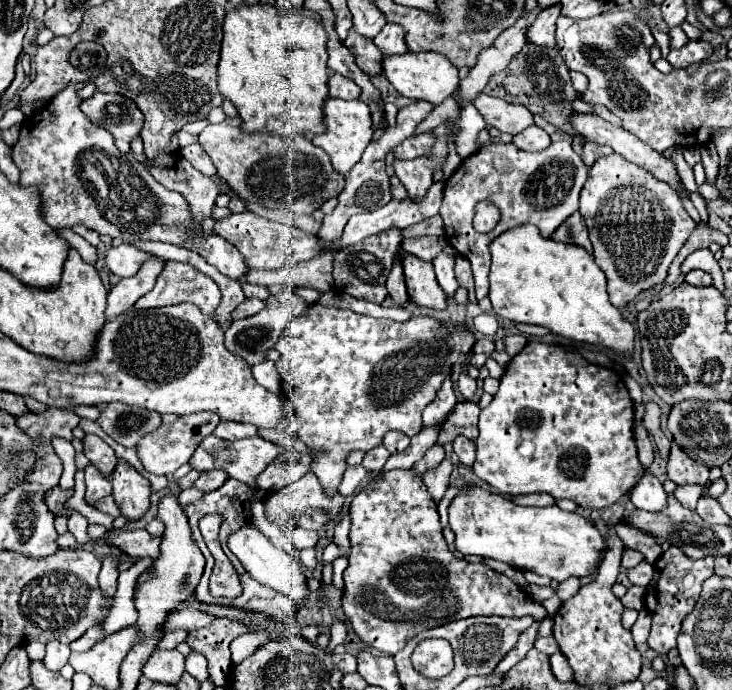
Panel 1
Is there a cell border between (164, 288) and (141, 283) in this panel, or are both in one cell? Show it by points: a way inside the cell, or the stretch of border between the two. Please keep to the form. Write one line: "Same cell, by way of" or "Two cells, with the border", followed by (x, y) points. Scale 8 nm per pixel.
Two cells, with the border (134, 308), (135, 303), (155, 286), (157, 277), (159, 277), (163, 270), (164, 262)

